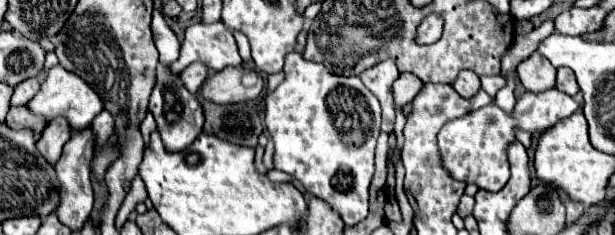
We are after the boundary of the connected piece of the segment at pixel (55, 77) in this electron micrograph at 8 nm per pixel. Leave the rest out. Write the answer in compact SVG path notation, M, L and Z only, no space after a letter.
M56 65L48 71L46 79L40 85L40 91L28 103L28 109L32 115L40 115L46 121L52 121L56 117L64 117L64 119L68 119L72 133L78 133L78 131L90 127L92 119L104 109L104 105L102 105L100 97L86 85L86 81L82 81L78 75L66 71L62 65Z

